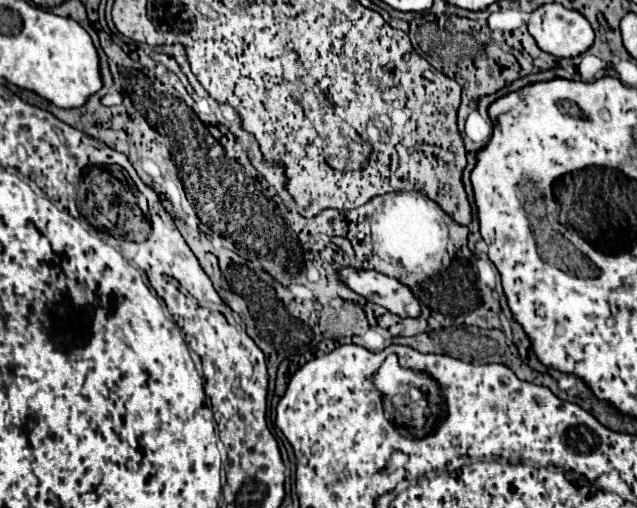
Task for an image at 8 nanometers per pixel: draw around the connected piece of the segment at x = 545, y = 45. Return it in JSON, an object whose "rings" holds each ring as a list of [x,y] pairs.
{"rings":[[[545,4],[545,6],[537,8],[535,12],[531,12],[529,32],[543,52],[553,54],[557,58],[575,58],[575,56],[587,52],[595,40],[595,32],[593,32],[591,24],[579,12],[567,10],[561,4]]]}

